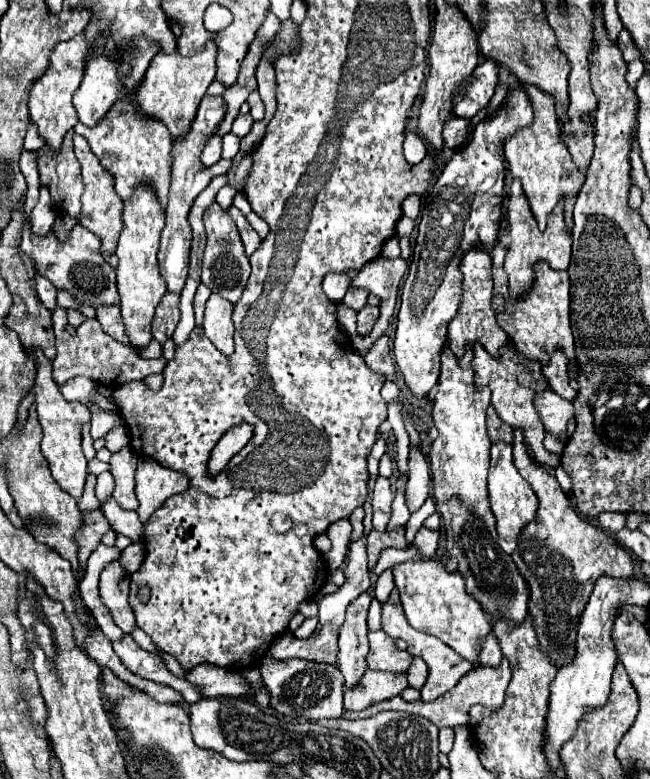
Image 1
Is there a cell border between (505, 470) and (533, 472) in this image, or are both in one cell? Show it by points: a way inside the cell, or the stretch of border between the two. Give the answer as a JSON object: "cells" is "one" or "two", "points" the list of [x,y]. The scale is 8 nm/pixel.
{"cells":"two","points":[[512,444],[515,467],[517,467],[521,477],[526,479],[526,482],[538,497],[536,517],[525,527]]}

